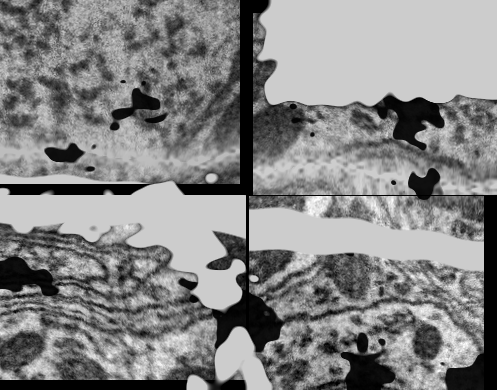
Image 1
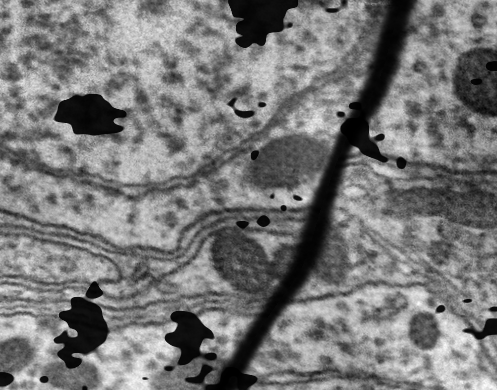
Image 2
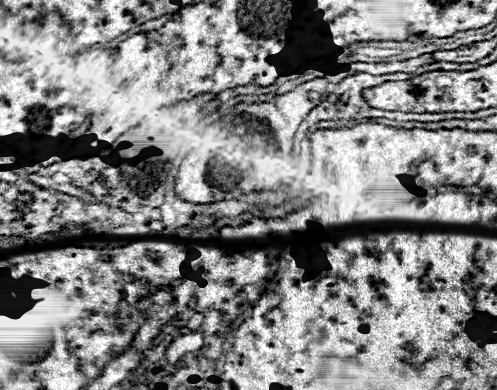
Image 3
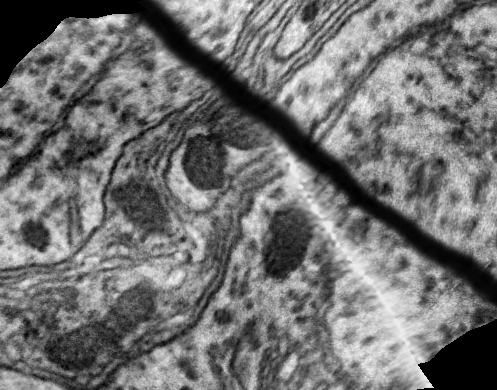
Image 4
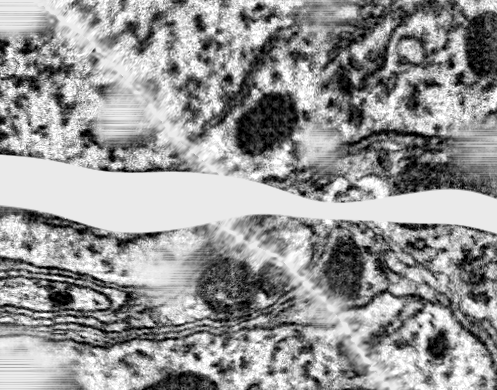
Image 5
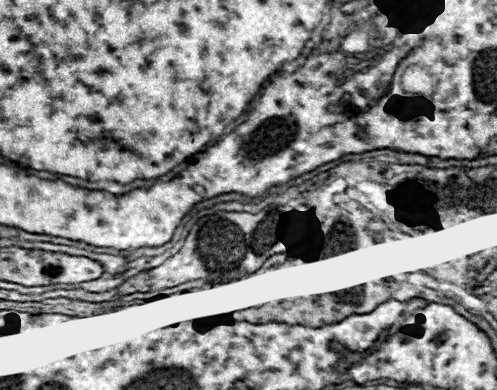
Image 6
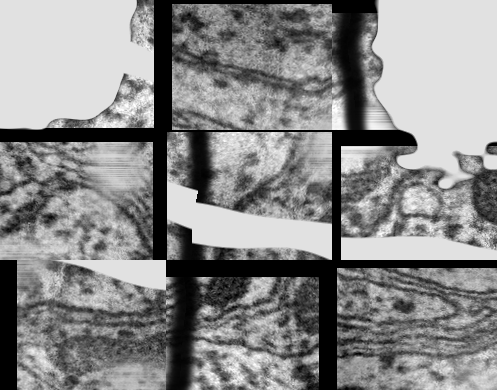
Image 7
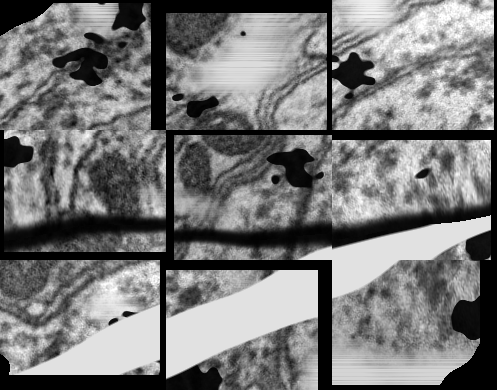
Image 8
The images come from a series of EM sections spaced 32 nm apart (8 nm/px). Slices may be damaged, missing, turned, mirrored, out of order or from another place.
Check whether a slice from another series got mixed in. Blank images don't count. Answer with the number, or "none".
none

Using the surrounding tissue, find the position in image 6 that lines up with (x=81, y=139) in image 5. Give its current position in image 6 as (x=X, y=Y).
(x=67, y=134)

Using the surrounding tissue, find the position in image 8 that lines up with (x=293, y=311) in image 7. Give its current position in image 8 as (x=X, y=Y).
(x=130, y=166)

